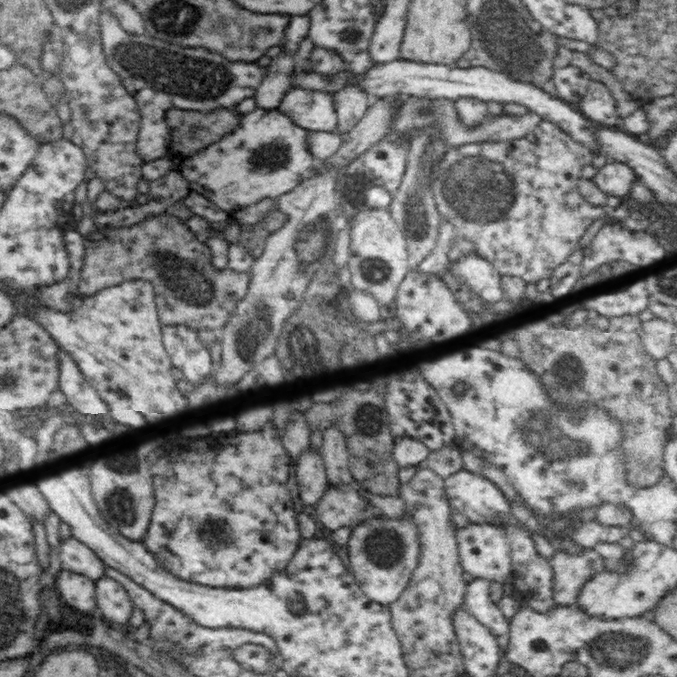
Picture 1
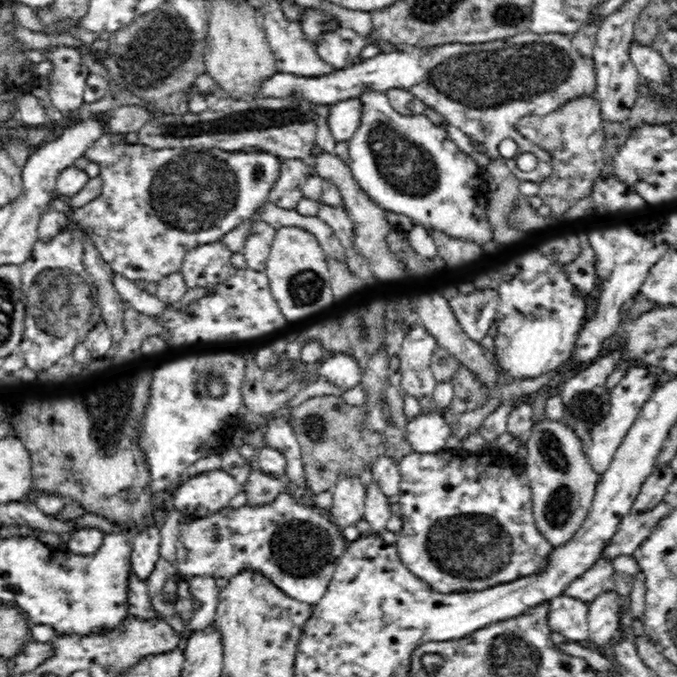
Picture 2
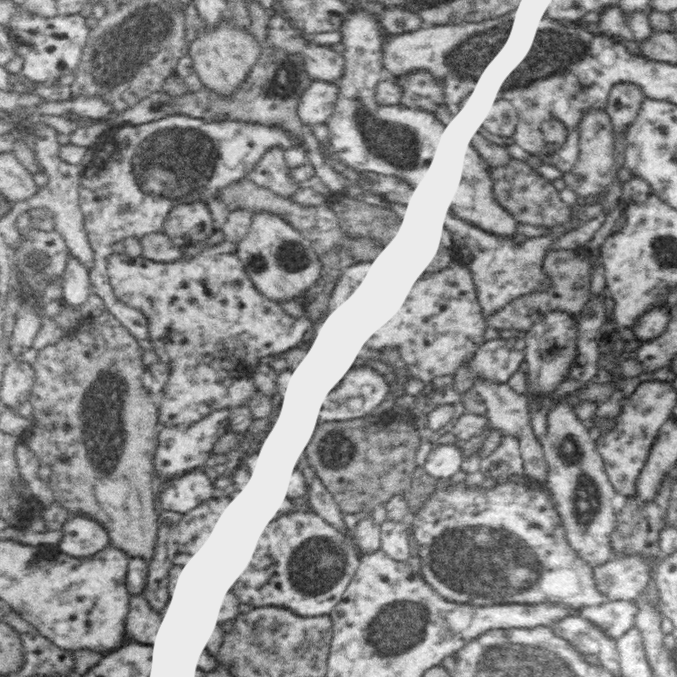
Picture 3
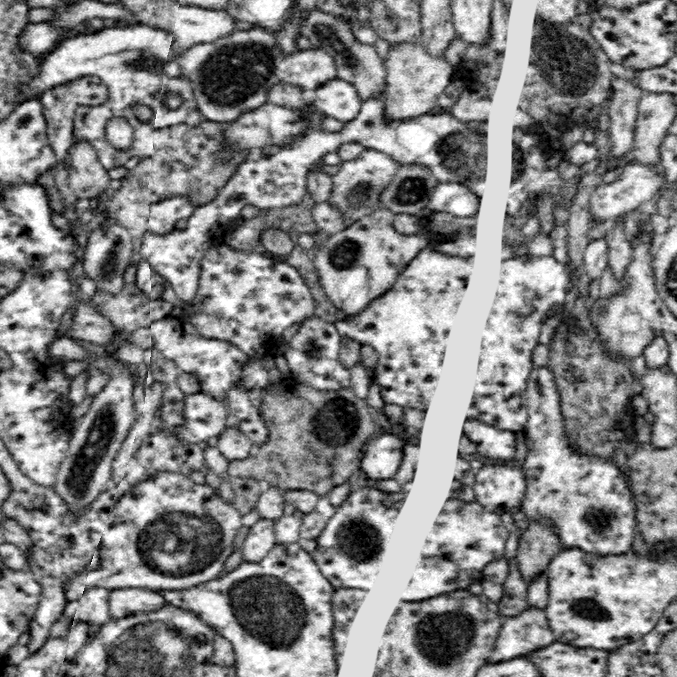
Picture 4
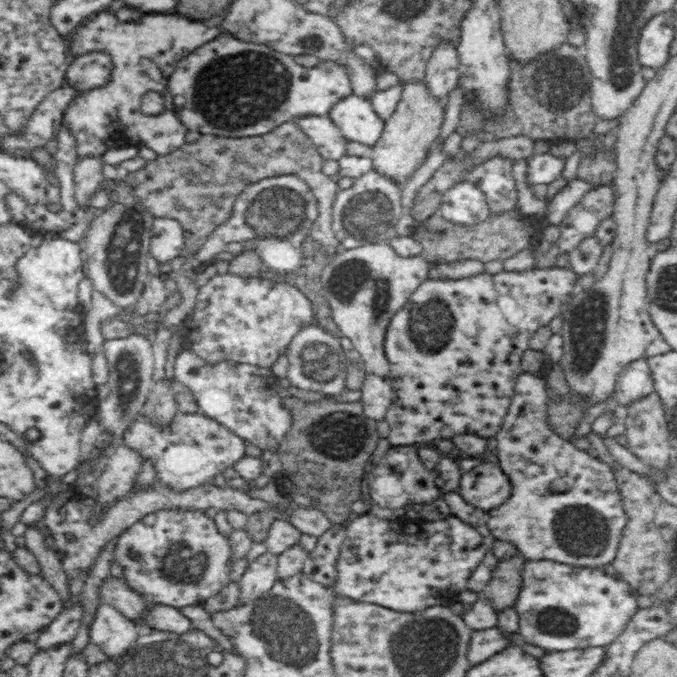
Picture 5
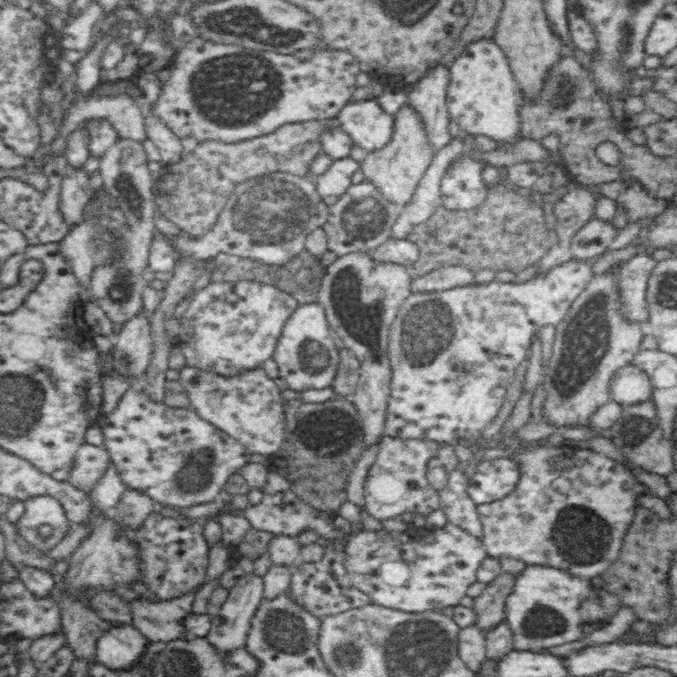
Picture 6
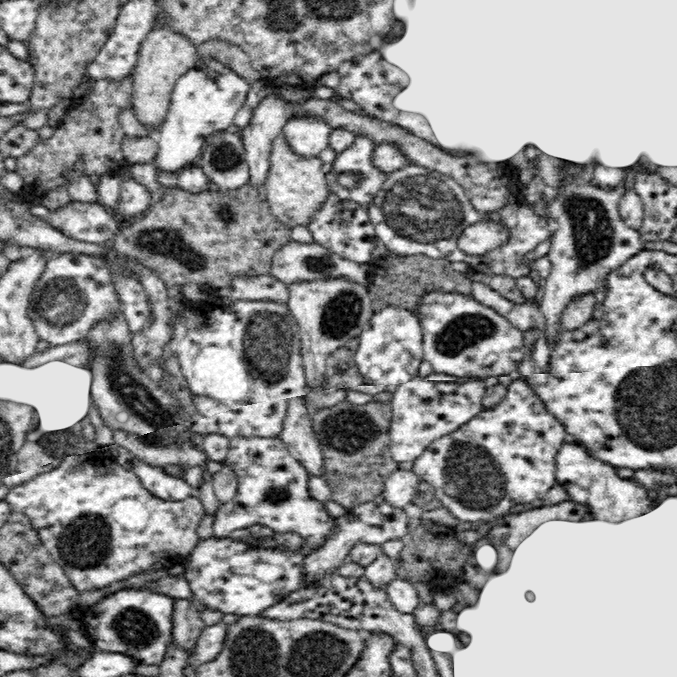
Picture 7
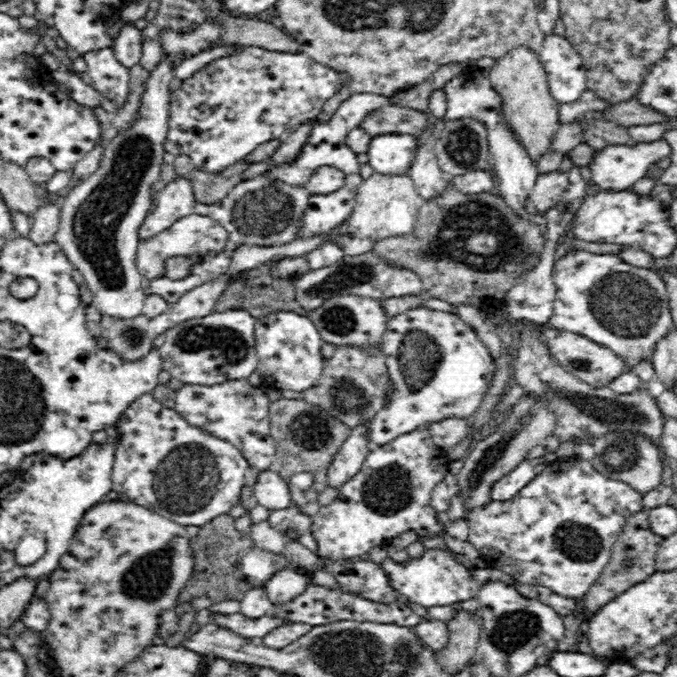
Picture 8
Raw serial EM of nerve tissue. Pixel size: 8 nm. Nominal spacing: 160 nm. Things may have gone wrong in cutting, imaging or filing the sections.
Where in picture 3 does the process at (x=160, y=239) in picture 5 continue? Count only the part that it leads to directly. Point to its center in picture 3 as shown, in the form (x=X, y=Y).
(x=372, y=139)

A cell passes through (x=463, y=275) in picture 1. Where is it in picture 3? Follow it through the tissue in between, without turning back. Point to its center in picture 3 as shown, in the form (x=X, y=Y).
(x=188, y=224)

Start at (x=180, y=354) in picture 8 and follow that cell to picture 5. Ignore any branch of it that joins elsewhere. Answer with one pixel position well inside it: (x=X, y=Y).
(x=250, y=320)

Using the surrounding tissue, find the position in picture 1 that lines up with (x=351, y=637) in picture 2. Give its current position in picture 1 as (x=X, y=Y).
(x=334, y=636)

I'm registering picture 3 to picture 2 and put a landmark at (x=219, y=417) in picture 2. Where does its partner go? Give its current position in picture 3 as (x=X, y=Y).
(x=210, y=428)

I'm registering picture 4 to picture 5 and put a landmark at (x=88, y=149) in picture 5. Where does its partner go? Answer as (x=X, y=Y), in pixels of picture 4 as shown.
(x=77, y=160)

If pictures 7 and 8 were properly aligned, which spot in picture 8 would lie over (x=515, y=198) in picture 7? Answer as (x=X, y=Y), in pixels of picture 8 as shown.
(x=173, y=200)

